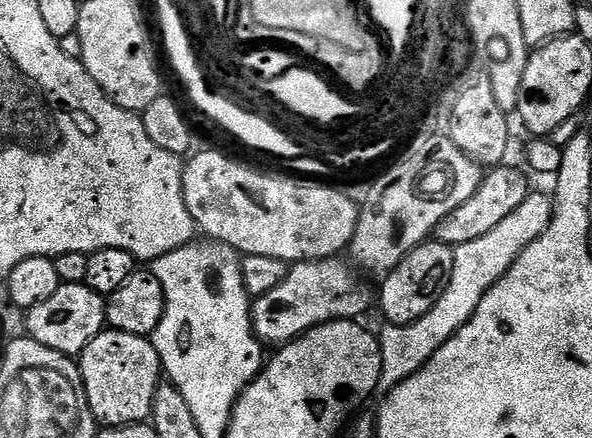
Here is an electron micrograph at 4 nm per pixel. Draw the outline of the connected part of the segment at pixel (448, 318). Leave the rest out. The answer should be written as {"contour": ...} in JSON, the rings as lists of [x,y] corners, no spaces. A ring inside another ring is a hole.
{"contour":[[[532,190],[512,214],[500,218],[488,234],[483,234],[481,238],[475,238],[473,242],[464,242],[464,246],[456,246],[454,257],[452,258],[452,278],[448,278],[448,286],[444,294],[424,314],[424,318],[416,318],[416,322],[411,324],[391,324],[385,325],[383,332],[377,333],[380,354],[382,355],[382,377],[378,383],[379,389],[389,390],[395,388],[400,382],[404,382],[412,374],[416,374],[476,314],[476,306],[480,306],[480,298],[504,276],[516,262],[516,258],[536,238],[544,232],[550,221],[552,211],[552,200],[538,190]]]}

